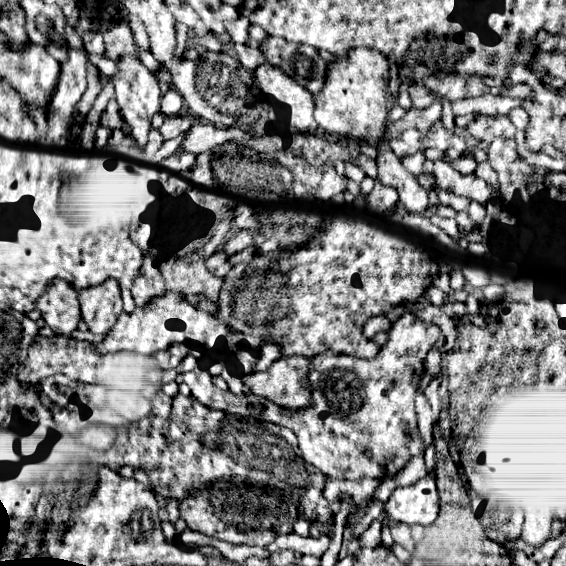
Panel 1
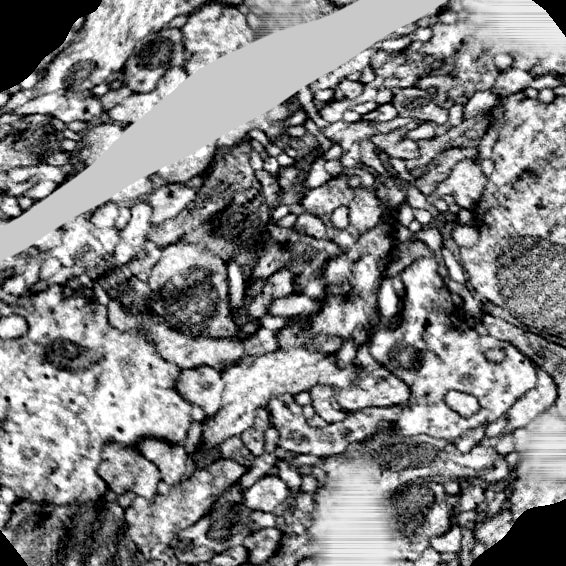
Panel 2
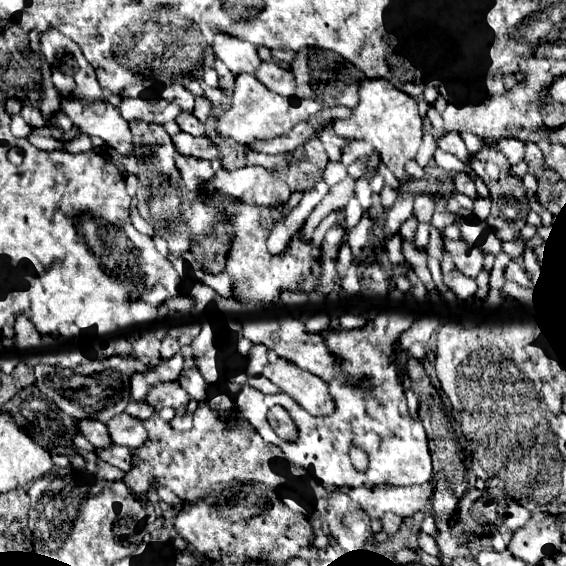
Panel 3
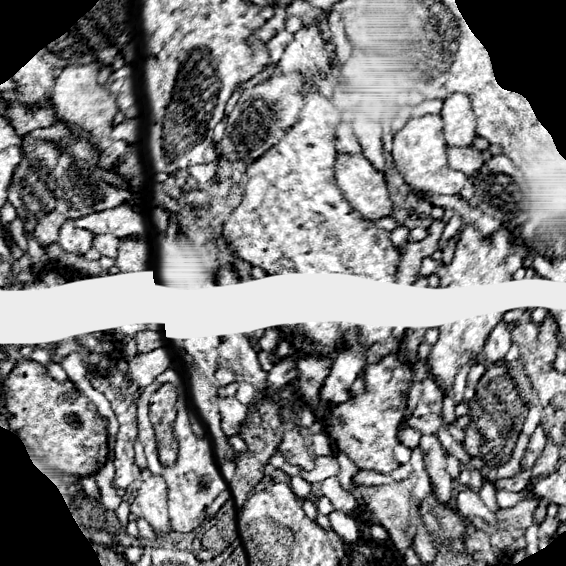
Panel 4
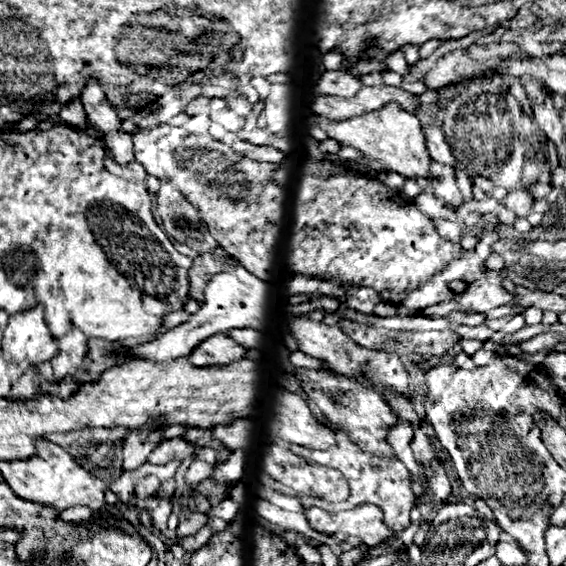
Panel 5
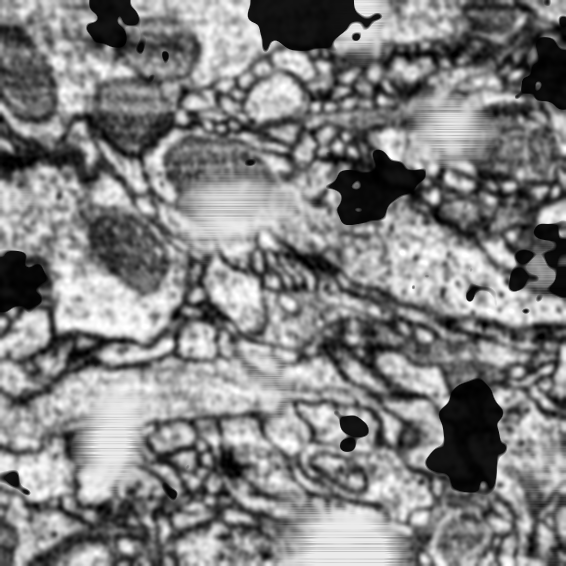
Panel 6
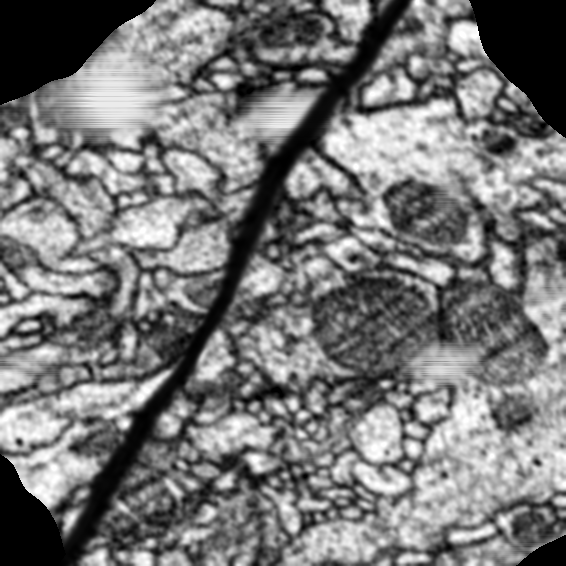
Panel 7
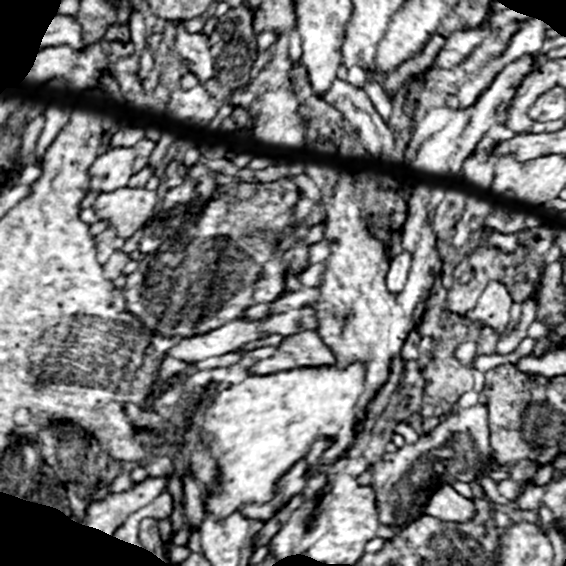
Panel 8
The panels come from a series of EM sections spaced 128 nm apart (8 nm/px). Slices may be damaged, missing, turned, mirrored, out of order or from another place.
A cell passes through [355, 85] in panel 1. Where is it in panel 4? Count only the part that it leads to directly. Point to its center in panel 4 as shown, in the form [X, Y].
[480, 274]

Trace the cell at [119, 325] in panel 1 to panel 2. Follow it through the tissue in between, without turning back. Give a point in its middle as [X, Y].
[288, 371]

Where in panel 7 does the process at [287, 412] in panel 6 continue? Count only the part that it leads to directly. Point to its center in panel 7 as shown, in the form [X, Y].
[188, 170]

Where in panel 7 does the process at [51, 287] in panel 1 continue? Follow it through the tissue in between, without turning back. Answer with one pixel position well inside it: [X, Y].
[475, 94]

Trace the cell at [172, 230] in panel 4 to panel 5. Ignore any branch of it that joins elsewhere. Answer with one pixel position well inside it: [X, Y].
[244, 300]

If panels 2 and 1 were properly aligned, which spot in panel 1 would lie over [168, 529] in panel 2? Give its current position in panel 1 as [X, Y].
[56, 365]

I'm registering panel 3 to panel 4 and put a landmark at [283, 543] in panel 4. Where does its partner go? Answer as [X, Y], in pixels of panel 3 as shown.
[499, 375]

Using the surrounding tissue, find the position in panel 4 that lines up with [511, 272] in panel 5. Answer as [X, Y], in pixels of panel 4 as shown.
[409, 501]

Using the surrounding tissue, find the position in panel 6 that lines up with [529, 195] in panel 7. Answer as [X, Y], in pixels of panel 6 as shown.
[40, 220]

